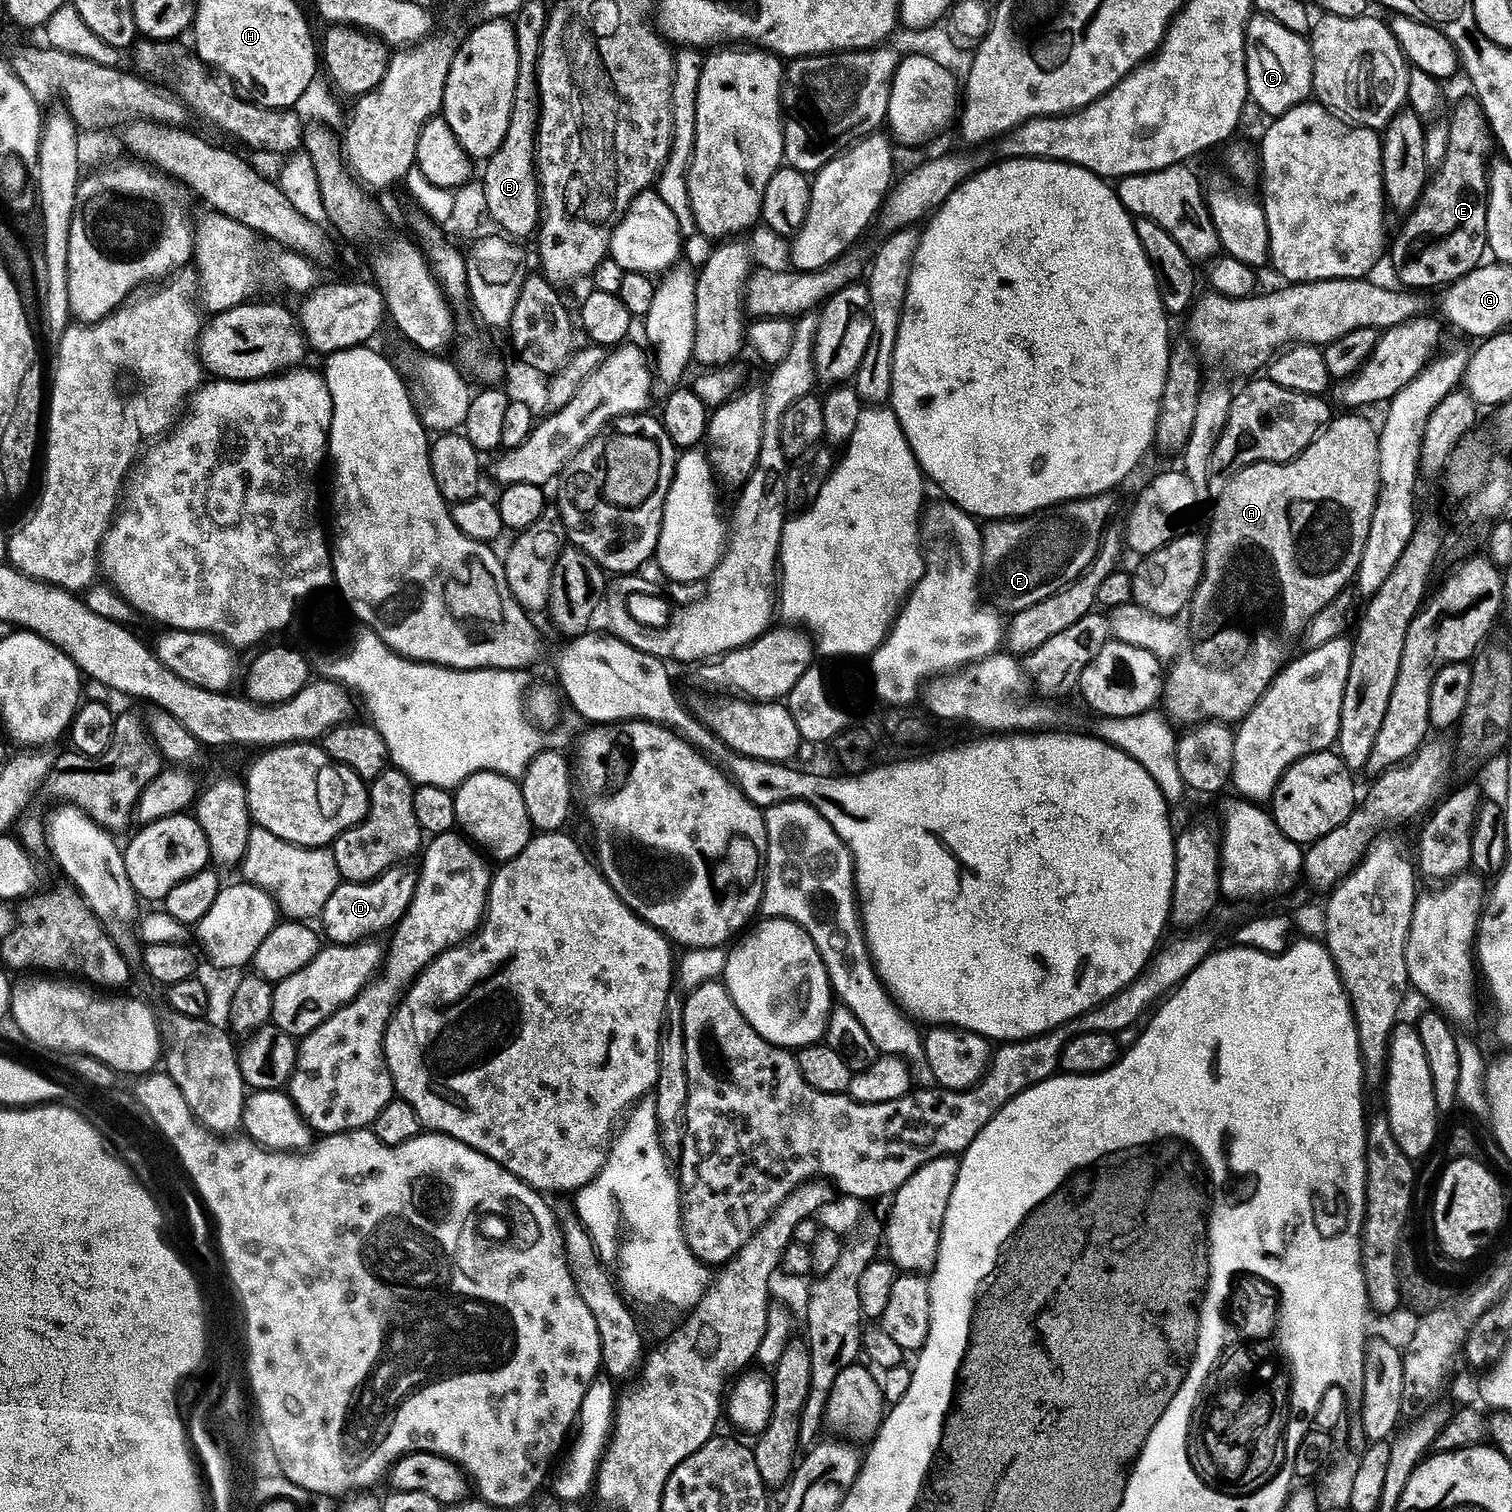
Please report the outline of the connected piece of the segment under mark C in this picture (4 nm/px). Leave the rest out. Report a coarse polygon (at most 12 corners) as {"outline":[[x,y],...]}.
{"outline":[[1255,13],[1247,86],[1268,118],[1313,95],[1307,37]]}

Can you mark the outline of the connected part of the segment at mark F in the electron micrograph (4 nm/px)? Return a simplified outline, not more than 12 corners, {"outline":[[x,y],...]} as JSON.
{"outline":[[1115,495],[983,529],[984,576],[1015,614],[1095,562]]}

